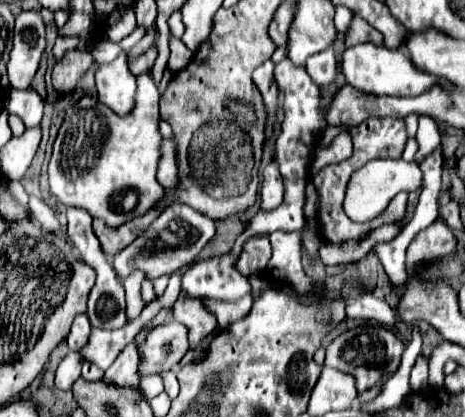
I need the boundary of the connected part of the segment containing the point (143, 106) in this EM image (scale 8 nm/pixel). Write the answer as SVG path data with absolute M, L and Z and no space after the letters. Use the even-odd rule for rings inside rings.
M149 72L137 78L137 102L131 116L117 116L93 96L83 96L69 104L63 124L53 144L49 160L49 188L65 206L87 210L93 218L105 220L109 226L121 226L137 216L147 214L163 196L165 188L157 182L157 166L161 160L161 134L159 134L159 90ZM119 196L137 196L137 204L129 210L121 206Z

